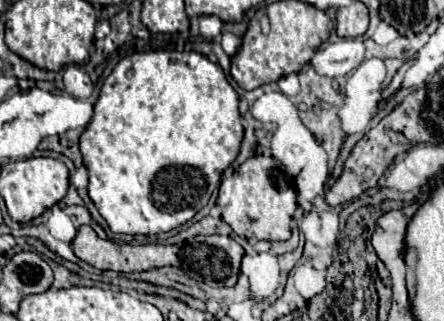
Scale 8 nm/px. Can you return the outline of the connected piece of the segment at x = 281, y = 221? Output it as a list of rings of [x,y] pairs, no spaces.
[[[253,156],[245,160],[231,178],[221,182],[217,204],[223,210],[223,220],[235,234],[257,240],[289,240],[291,216],[297,208],[297,192],[293,180],[277,160],[269,156]]]

